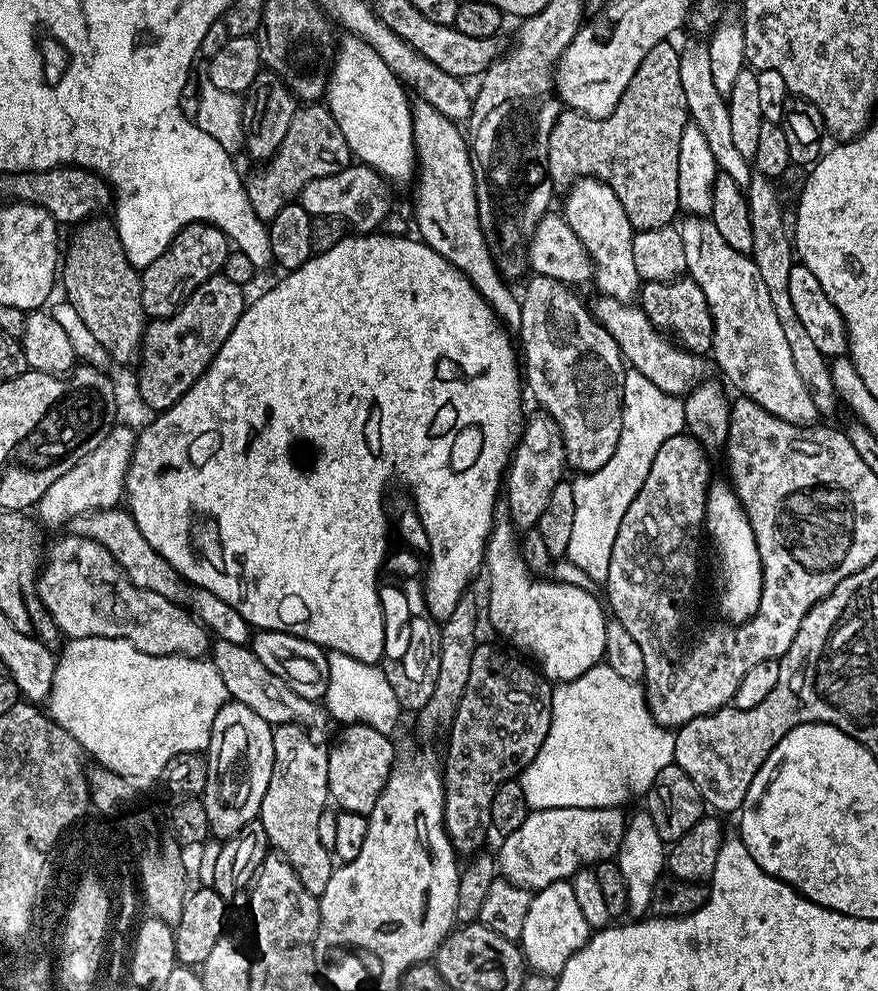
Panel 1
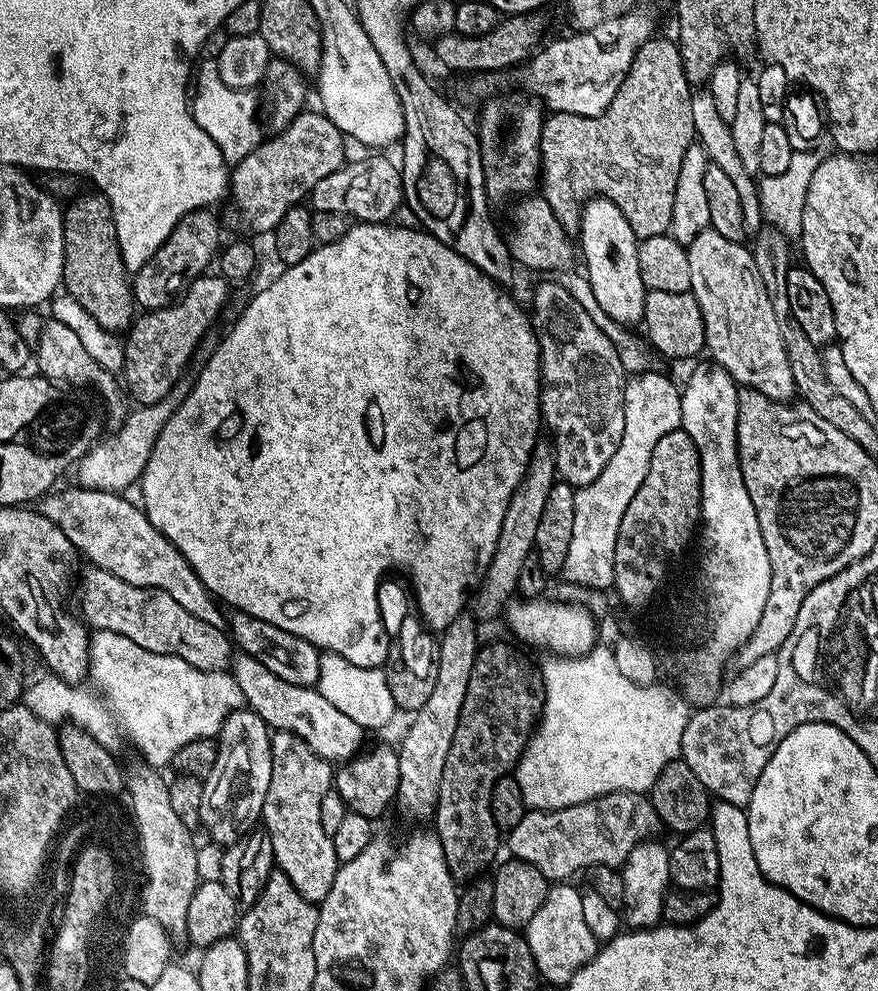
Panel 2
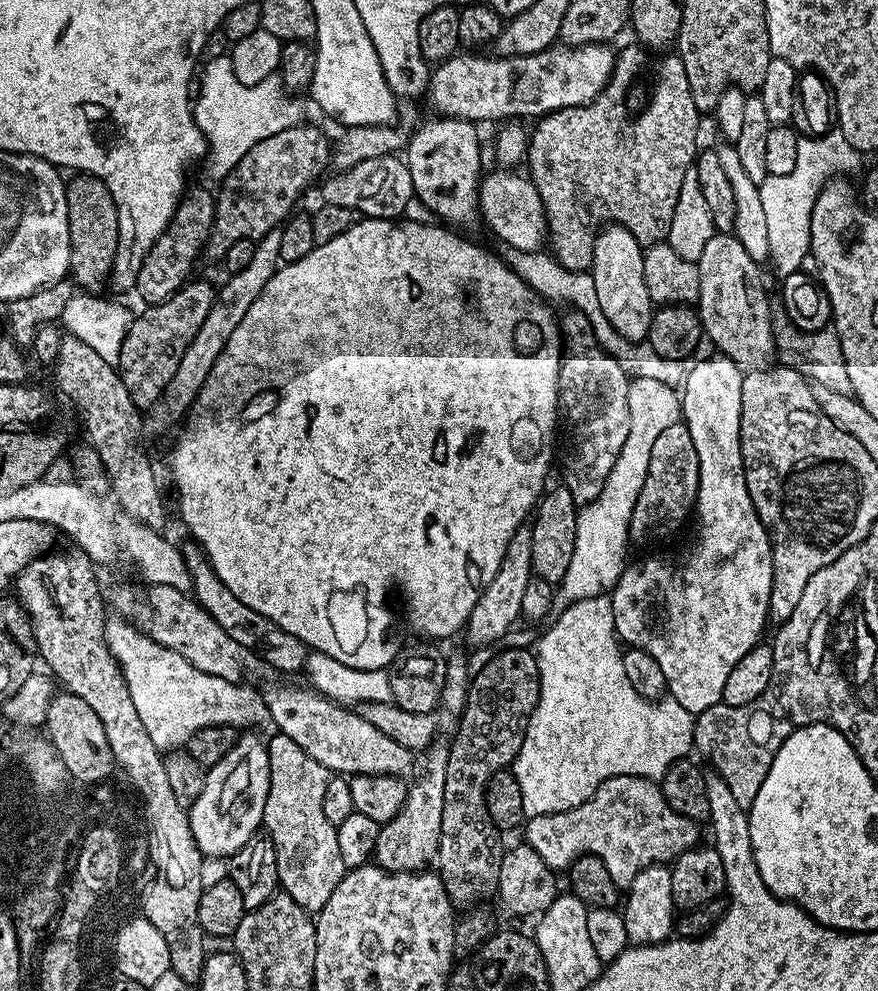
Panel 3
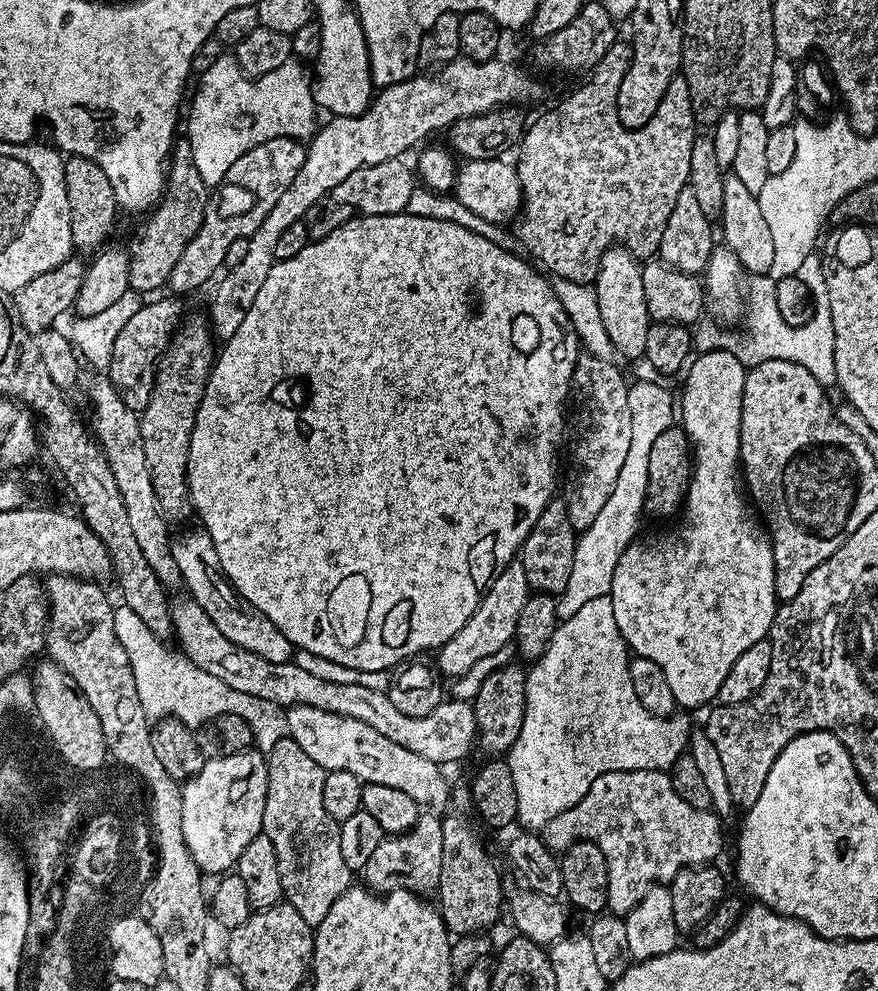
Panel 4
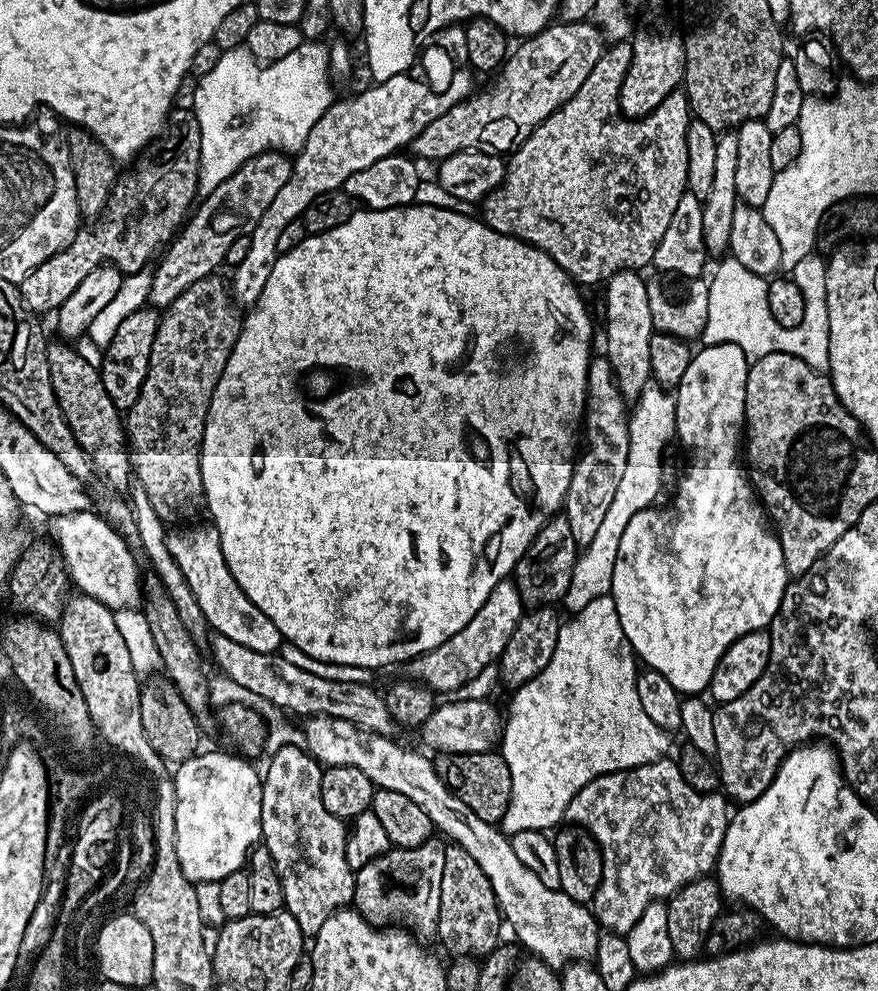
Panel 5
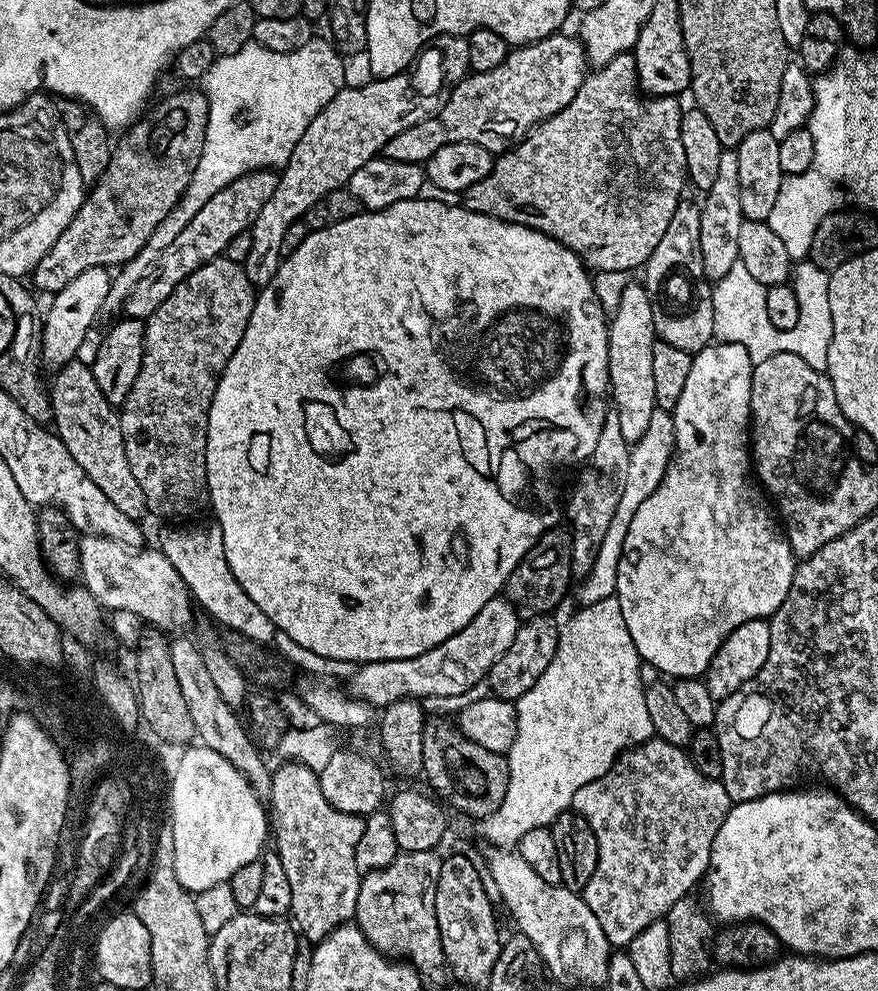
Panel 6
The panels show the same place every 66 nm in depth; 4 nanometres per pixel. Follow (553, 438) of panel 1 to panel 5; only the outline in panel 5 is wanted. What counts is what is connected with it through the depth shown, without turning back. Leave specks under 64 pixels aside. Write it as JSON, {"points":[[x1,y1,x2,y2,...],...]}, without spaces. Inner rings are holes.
{"points":[[511,579,498,582,490,598,486,598,482,610,478,610,478,614,474,614,474,618,470,618,470,622,466,622,466,626,458,630,458,634,454,634,454,638,446,638,442,646,407,661,406,669,408,668,409,672,407,675,413,681,431,689,433,693,459,693,456,691,463,684,470,683,475,676,482,675,491,664,493,667,499,661,500,655,506,650,506,642,510,642,510,634,514,634,514,626,518,626,525,611,515,583]]}

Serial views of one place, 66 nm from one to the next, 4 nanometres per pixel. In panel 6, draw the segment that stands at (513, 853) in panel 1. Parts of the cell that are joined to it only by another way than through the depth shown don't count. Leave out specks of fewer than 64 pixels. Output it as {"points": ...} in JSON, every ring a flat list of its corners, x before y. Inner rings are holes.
{"points":[[659,738,633,744,620,753,608,772,574,794,572,808,590,822,598,838,598,870,594,870,594,878,590,878,582,895,594,910,609,945,627,946,646,926,665,919,670,906,703,881,714,838,733,803,722,781,702,775,681,745]]}

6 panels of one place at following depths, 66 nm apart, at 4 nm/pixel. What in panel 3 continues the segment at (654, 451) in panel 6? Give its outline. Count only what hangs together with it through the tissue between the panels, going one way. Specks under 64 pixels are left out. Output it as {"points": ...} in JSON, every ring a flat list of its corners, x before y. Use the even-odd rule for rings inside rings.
{"points":[[636,378,628,385,628,397,630,398,630,434,626,434,626,446,622,446,622,454,618,454,618,458,614,462,614,470,610,470,610,478,606,478,606,486,602,486,602,494,598,494,598,498,594,498,594,502,583,505,579,509,578,519,576,521,576,537,574,538,574,558,570,558,570,567,566,569,566,578,564,583,559,585,554,592,554,604,557,609,563,610,571,606,574,602,582,602,582,598,594,598,595,596,608,596,612,589,616,587,618,578,624,573,626,567,626,559,624,555,628,552,628,544,630,545,630,518,634,514,634,502,638,502,638,490,642,490,642,482,646,482,646,466,650,466,650,449,654,446,654,441,662,435,662,430,681,423,682,420,682,396,675,388,671,388,663,382,658,382,653,378]]}

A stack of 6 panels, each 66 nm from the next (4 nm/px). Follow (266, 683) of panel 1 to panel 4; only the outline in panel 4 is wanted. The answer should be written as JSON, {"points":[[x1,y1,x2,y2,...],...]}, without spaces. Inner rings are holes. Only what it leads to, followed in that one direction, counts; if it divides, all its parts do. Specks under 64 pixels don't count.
{"points":[[301,704,291,705,286,712,288,718,288,734,290,739,298,742,298,746,302,746,302,750,306,750,306,754,310,754,310,758,314,758,314,762,318,762,318,766,324,768,325,773,329,772,349,772,357,776,364,784,377,784,378,786,390,786,394,790,402,790,402,794,410,794,410,798,414,798,414,802,423,806,425,809,432,810,435,804,444,804,448,800,448,784,444,781,441,765,430,762,430,758,422,758,422,754,414,754,414,750,406,750,406,746,398,746,398,742,390,742,390,738,386,738,383,734,378,734,378,730,373,730,371,726,366,726,366,722,358,722,358,718,346,718,338,714,330,714,330,710,318,710,314,706,302,706]]}

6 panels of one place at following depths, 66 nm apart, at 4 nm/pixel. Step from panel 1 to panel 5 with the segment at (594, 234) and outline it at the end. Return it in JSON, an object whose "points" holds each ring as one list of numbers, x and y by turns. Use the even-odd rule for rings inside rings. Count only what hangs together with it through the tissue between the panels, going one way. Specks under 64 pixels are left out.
{"points":[[639,271,616,272,606,282,604,292,604,340,608,343,606,358,616,375,616,385,620,388,625,401,634,402,642,394,642,390,649,387,652,380,650,370,650,338,654,331,650,318,650,302,648,301,648,286,645,277]]}

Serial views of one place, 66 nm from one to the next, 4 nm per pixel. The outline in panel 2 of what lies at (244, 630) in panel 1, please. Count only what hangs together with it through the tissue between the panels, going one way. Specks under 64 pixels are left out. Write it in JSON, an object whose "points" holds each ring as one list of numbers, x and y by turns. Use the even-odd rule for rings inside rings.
{"points":[[71,487,65,492,56,490,45,495,39,501,38,511,60,527,81,557,84,555,91,565,114,574,114,578,130,582,130,586,166,590,170,598,190,610,194,618,202,618,202,622,210,622,210,626,225,627,225,609,200,581,190,562,153,526,143,507,136,505,135,508,115,492]]}

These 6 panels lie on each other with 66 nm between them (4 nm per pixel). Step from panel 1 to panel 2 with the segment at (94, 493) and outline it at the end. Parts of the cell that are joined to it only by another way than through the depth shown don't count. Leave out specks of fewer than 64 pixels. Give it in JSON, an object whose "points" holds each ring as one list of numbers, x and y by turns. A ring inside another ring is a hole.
{"points":[[181,378,172,387,171,394,166,398,153,404,133,407,133,412,131,409,119,425,121,428,120,433,116,436,116,441,107,440,107,438,101,439,93,444,90,451,75,465,75,483,82,488,93,488,98,492,115,492,117,494,123,493,125,491,123,488,128,488,131,484,133,487,144,473,148,455,162,426,166,426,166,422,170,422,174,410,178,410,178,406,192,391,192,385,191,379]]}

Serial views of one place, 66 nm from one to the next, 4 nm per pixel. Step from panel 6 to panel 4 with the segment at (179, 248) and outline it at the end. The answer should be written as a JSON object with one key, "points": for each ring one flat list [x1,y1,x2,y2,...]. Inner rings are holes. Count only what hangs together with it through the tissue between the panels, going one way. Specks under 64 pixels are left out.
{"points":[[289,136,270,138,262,142,262,146,254,146,254,150,246,150,246,154,226,170,223,184,211,189,202,226,198,234,190,238,186,250,182,250,182,258,178,258,167,287,176,291,173,293,184,294,180,292,192,292,212,275,215,277,224,268,226,250,230,250,230,245,238,242,238,238,252,236,254,230,262,226,266,214,274,210,278,198,282,198,290,182,294,182,298,170,302,170,307,154,307,147]]}

